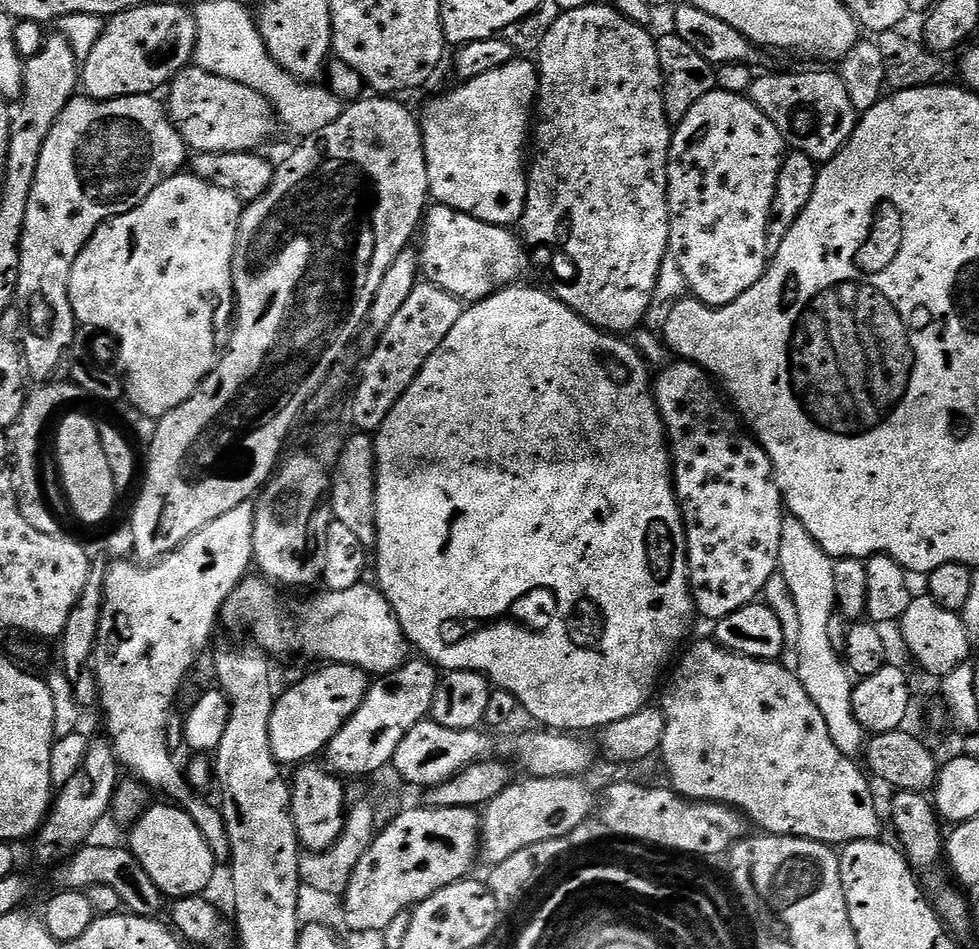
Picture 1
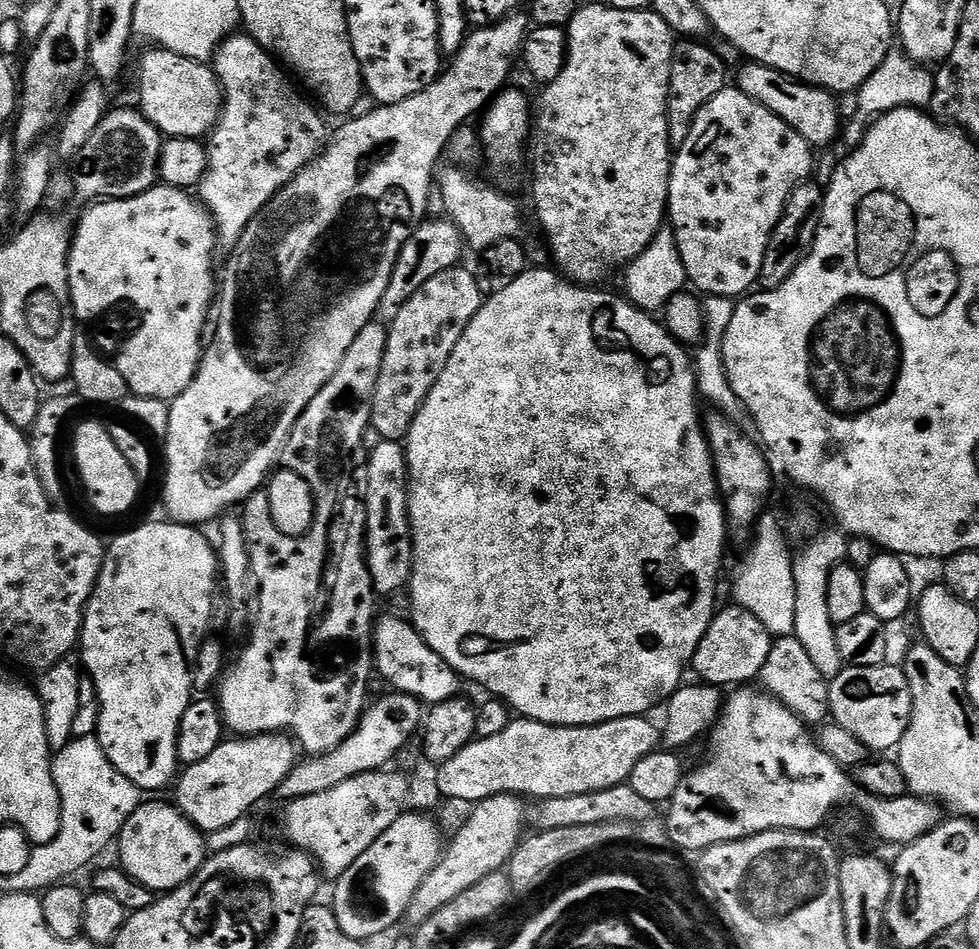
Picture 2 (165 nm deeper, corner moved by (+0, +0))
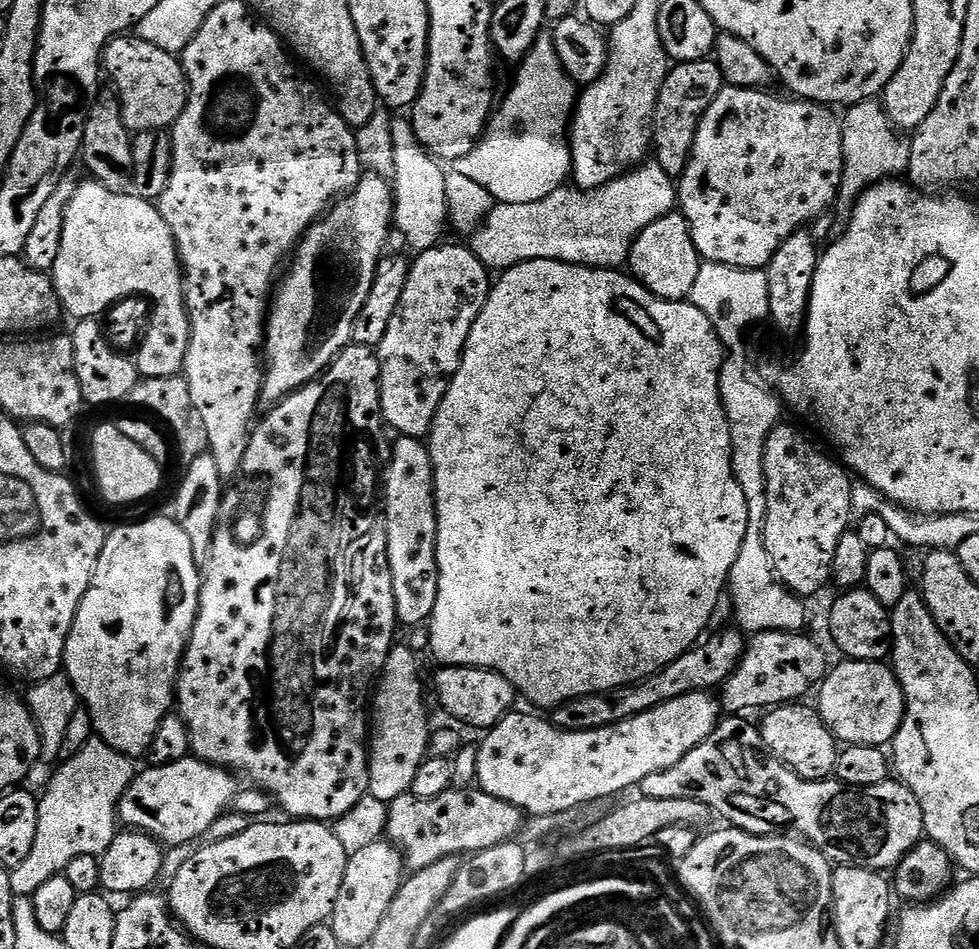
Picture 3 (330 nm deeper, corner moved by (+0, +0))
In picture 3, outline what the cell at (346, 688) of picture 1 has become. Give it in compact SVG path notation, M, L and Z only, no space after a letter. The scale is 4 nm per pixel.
M195 758L148 766L132 779L132 785L120 799L119 823L125 829L153 836L164 846L191 845L235 805L235 779L229 769Z

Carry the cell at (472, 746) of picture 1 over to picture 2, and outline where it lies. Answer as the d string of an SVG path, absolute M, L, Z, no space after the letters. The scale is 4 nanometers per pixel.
M647 715L618 718L601 724L567 728L561 724L543 724L537 720L516 718L494 737L473 739L471 744L458 750L454 758L439 765L436 772L436 788L452 800L479 802L491 796L518 796L521 798L566 798L574 794L590 794L614 788L632 777L634 766L651 752L657 751L662 732L648 721Z

